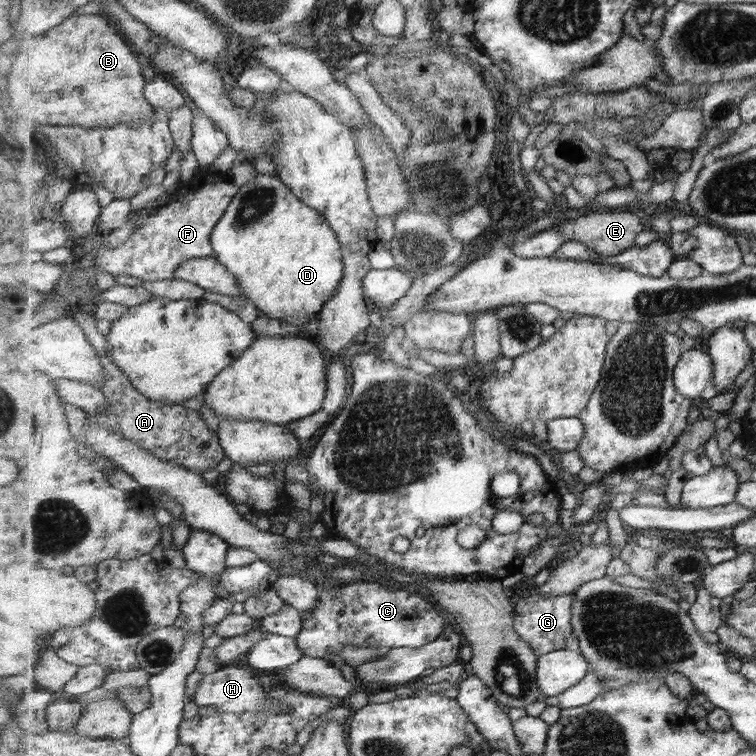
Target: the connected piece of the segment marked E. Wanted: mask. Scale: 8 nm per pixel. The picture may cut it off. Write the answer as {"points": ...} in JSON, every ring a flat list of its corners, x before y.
{"points":[[594,210,585,211,576,219,567,219,559,226,566,240,577,239,585,245,589,245,593,251,605,257,617,256,629,251,636,245,637,235,645,231,645,225,641,224,641,218,633,210]]}

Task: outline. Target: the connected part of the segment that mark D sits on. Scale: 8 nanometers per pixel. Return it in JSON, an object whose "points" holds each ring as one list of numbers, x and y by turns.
{"points":[[258,173,257,177,241,185,228,210,212,234,217,260,237,275,241,294,257,305,260,314,289,323,295,328,318,318,345,279,343,246,323,213,305,204,279,176]]}

